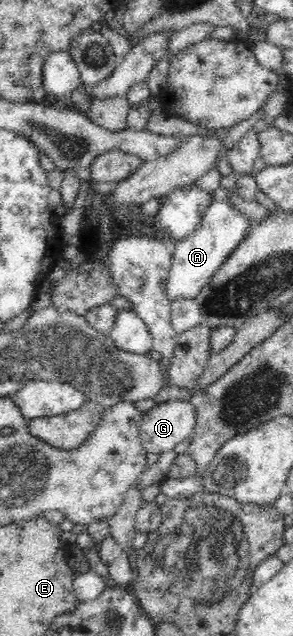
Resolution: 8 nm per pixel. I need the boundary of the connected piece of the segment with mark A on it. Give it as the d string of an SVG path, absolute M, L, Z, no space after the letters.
M213 201L203 214L203 219L197 230L184 241L173 246L172 266L169 269L166 283L167 302L177 299L196 299L205 285L209 285L213 275L225 263L225 259L233 253L233 249L241 244L250 231L252 220L245 213L238 211L227 201Z

